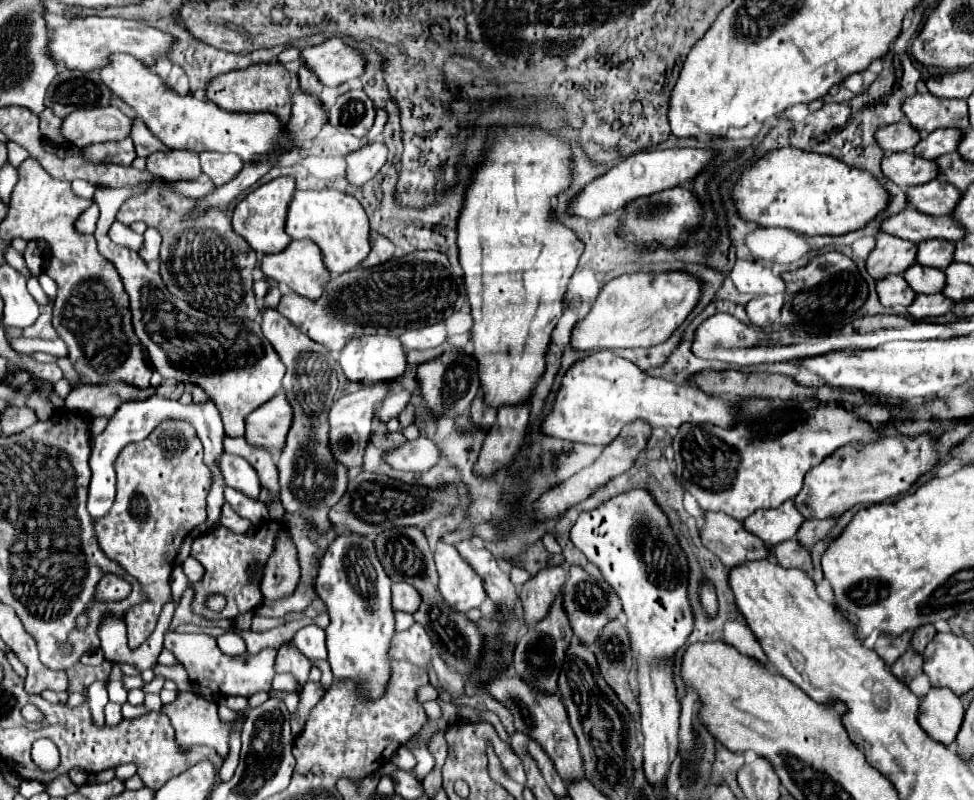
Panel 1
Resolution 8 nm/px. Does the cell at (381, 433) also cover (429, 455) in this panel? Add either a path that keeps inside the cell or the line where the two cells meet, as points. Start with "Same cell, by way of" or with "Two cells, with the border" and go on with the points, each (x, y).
Two cells, with the border (383, 454), (388, 454), (389, 451), (397, 450), (399, 447), (405, 445), (405, 443), (408, 441)

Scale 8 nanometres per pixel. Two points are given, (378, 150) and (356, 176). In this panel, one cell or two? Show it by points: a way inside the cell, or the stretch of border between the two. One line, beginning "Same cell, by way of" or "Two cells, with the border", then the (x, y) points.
Same cell, by way of (356, 171)

